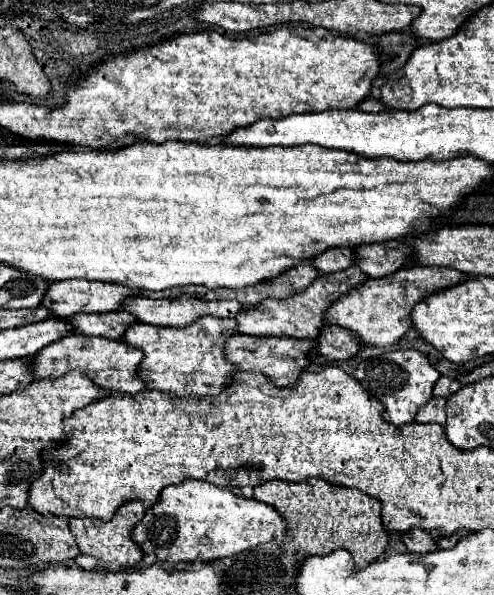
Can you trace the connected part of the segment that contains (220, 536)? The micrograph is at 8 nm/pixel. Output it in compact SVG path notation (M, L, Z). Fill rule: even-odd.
M189 480L181 486L167 486L155 506L145 510L145 516L133 526L131 540L143 554L155 554L163 566L181 570L193 564L203 564L227 556L235 556L253 546L265 544L285 534L285 522L273 506L235 496L227 488L211 482Z

